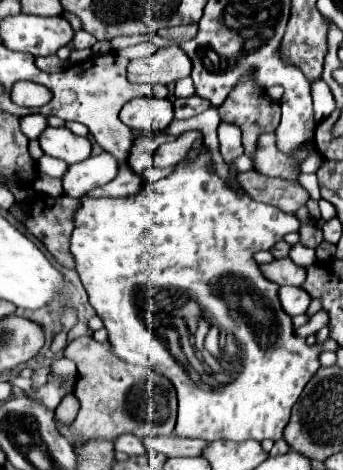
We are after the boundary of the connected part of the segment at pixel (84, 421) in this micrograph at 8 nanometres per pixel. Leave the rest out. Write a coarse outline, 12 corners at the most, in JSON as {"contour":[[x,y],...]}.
{"contour":[[78,337],[80,411],[56,429],[70,445],[116,441],[152,423],[172,435],[176,391]]}

